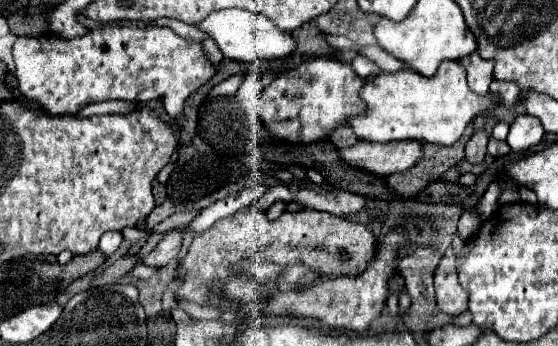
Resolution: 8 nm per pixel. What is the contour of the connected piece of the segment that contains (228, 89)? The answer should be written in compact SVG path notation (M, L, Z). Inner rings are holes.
M231 76L231 78L219 82L217 86L213 86L211 92L209 92L209 98L215 98L215 96L231 96L231 94L237 92L239 84L241 84L241 76Z

